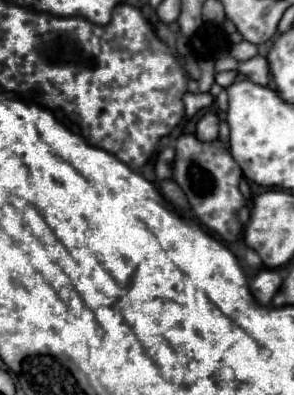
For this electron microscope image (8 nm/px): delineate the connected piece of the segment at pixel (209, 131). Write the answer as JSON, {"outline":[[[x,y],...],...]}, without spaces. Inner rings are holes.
{"outline":[[[205,113],[205,115],[197,121],[195,137],[197,137],[197,139],[203,139],[203,141],[207,141],[207,143],[211,143],[211,141],[217,139],[217,131],[219,131],[219,119],[217,119],[217,115]]]}

